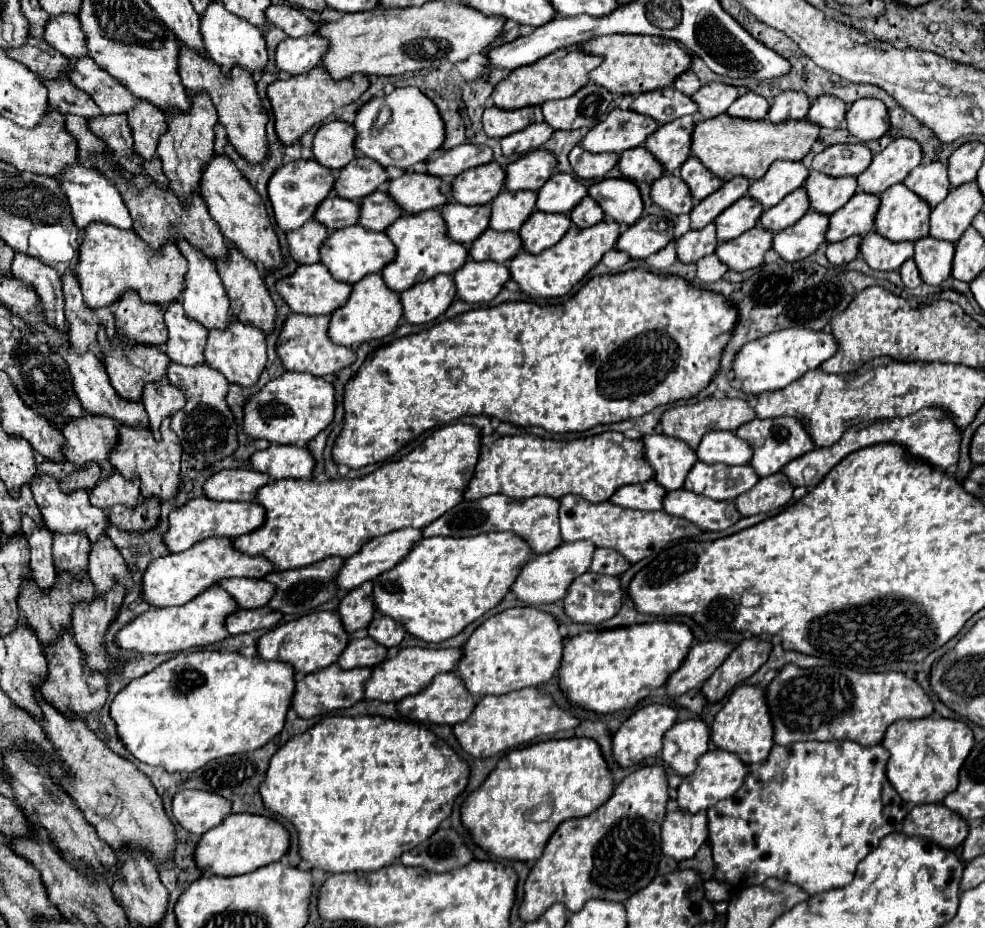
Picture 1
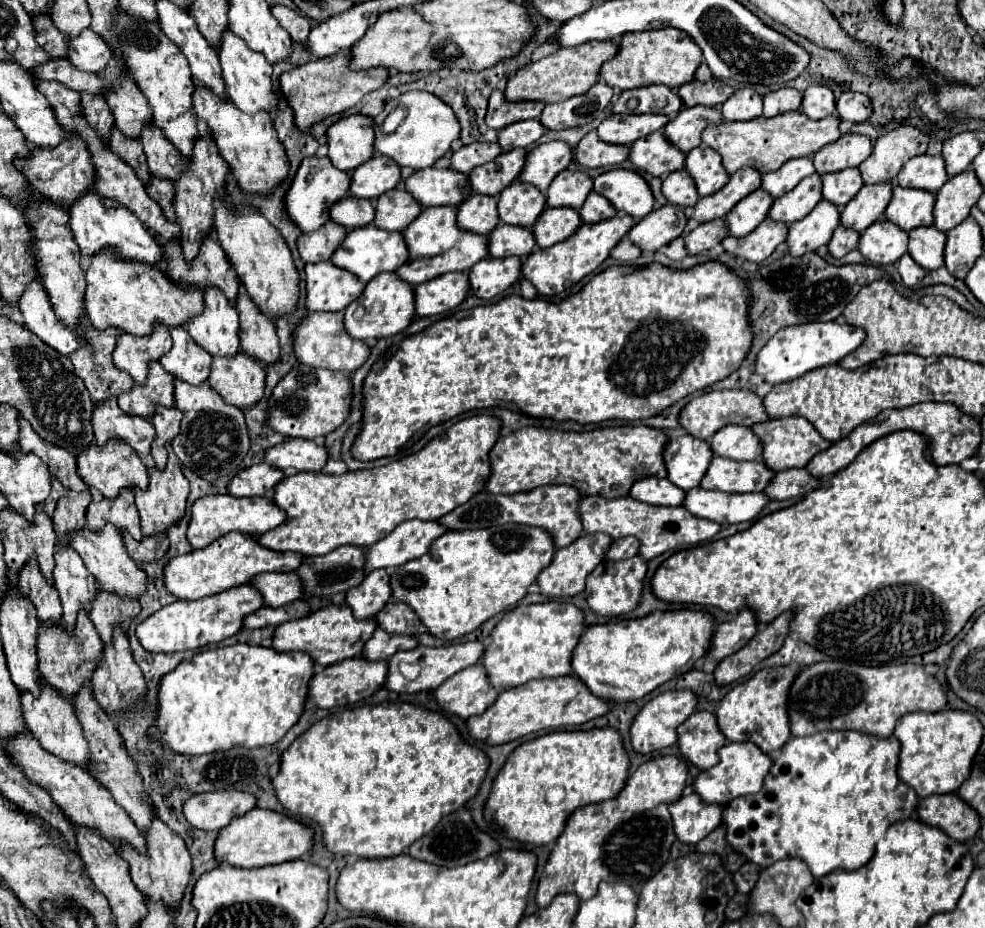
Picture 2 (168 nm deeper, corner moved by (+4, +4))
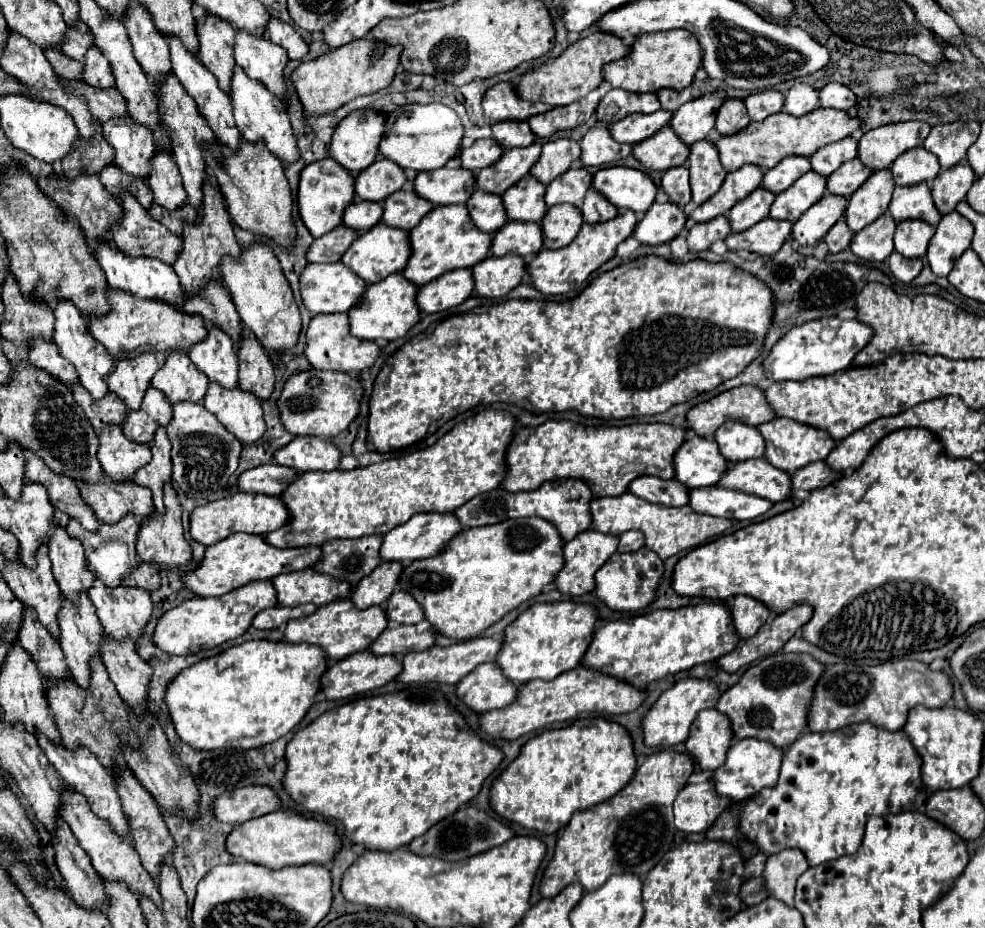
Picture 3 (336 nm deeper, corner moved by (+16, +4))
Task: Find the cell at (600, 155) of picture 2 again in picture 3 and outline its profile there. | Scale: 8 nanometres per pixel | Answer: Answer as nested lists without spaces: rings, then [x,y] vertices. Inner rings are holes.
[[[606,124],[594,126],[586,132],[586,136],[580,140],[582,146],[582,164],[588,166],[602,166],[602,164],[612,164],[618,162],[626,156],[632,154],[632,146],[630,144],[620,144],[616,142]]]

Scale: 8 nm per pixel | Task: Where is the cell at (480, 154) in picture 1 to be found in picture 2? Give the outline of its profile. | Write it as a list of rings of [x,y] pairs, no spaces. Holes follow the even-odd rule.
[[[472,142],[462,146],[460,150],[452,152],[450,158],[450,168],[458,170],[458,172],[472,172],[472,168],[494,160],[500,154],[500,146],[498,144],[488,144],[488,142]]]

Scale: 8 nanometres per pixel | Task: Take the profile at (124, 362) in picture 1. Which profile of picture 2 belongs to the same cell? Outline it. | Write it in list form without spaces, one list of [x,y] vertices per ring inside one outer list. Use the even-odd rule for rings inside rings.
[[[150,362],[146,382],[134,384],[132,390],[118,394],[118,406],[128,414],[150,418],[154,404],[174,406],[172,380],[174,376],[170,376],[158,362]]]

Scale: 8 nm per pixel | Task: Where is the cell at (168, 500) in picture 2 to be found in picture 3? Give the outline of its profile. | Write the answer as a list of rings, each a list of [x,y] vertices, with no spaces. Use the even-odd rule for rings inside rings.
[[[172,484],[164,486],[164,504],[166,504],[166,514],[164,516],[152,516],[148,524],[142,524],[140,528],[140,542],[136,546],[138,558],[142,562],[152,562],[160,570],[170,570],[170,568],[180,568],[186,566],[192,560],[192,548],[184,538],[184,528],[182,528],[182,506],[178,502],[178,496],[172,488]]]

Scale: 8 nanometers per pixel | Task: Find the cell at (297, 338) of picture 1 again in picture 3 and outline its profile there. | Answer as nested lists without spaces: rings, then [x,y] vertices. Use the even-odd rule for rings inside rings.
[[[316,314],[306,332],[306,358],[314,368],[320,370],[342,370],[342,372],[360,372],[370,368],[380,356],[380,346],[370,340],[360,340],[350,334],[348,314]]]

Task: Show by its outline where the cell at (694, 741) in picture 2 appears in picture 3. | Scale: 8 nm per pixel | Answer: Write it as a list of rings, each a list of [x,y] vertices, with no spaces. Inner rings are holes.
[[[702,710],[690,728],[686,748],[702,770],[712,772],[724,764],[732,742],[734,732],[728,716],[718,710]]]

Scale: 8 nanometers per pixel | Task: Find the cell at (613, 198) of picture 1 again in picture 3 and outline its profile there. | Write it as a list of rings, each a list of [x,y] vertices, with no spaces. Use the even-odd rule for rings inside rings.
[[[626,166],[598,170],[594,174],[592,186],[604,194],[618,210],[632,210],[642,214],[650,208],[658,192],[658,186],[646,172]]]

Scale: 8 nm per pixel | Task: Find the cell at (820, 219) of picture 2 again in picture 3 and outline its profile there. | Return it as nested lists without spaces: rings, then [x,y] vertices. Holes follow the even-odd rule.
[[[826,194],[816,206],[808,208],[798,222],[794,222],[792,238],[800,246],[816,246],[828,230],[844,216],[848,200],[844,196]]]

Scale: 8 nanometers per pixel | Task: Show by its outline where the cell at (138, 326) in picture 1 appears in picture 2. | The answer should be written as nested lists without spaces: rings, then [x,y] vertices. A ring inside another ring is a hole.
[[[162,322],[152,326],[152,334],[148,336],[120,332],[116,338],[114,364],[120,370],[126,370],[134,378],[134,382],[144,384],[148,374],[148,362],[160,360],[160,356],[170,348],[172,348],[170,330]]]

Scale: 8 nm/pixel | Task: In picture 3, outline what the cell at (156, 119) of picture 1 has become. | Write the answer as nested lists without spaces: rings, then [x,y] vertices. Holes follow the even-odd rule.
[[[156,152],[152,158],[152,176],[148,178],[148,186],[154,192],[154,202],[166,210],[176,210],[186,202],[180,172],[168,152]]]

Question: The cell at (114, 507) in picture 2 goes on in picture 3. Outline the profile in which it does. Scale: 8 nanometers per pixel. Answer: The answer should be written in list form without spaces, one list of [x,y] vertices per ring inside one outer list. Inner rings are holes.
[[[124,516],[124,520],[120,520],[120,524],[112,524],[112,526],[100,524],[100,532],[88,532],[88,530],[80,528],[80,524],[76,524],[76,520],[72,520],[72,518],[66,528],[68,536],[82,542],[88,570],[108,586],[120,586],[122,580],[138,566],[138,554],[136,554],[138,530],[140,530],[140,520],[136,520],[136,516]]]

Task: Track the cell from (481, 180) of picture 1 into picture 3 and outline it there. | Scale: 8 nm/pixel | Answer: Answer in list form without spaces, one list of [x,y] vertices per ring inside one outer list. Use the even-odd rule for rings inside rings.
[[[530,144],[528,148],[506,150],[496,164],[484,168],[478,174],[478,188],[492,194],[504,194],[512,184],[516,184],[530,172],[530,168],[538,162],[540,152],[542,144]]]

